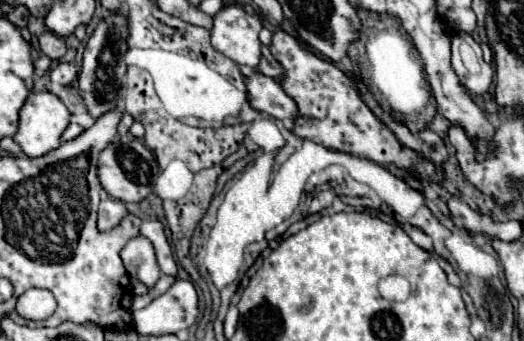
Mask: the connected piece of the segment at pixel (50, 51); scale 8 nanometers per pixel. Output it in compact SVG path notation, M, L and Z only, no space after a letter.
M46 31L40 35L40 49L50 59L62 59L66 55L66 43L62 37L58 37L52 31Z

